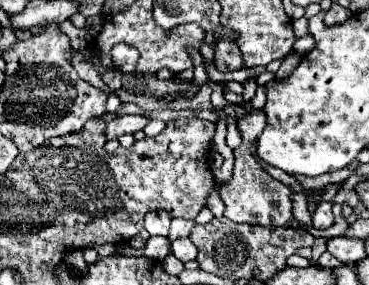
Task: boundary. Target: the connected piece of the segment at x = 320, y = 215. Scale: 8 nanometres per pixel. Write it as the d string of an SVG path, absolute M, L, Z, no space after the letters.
M322 201L322 203L318 205L318 209L316 209L316 211L314 211L314 215L312 215L312 225L314 225L316 229L328 229L328 227L332 227L332 225L334 225L332 203Z

